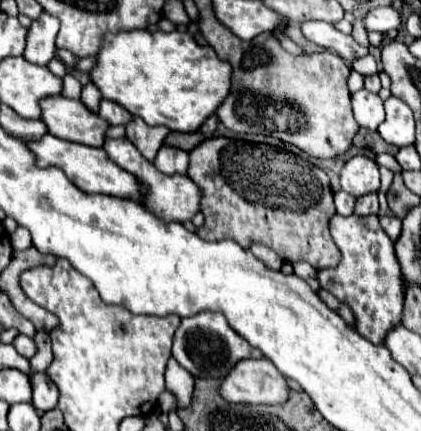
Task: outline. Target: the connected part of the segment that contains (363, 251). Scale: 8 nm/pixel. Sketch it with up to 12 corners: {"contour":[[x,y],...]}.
{"contour":[[335,214],[343,258],[319,284],[373,344],[403,322],[405,284],[377,216]]}

